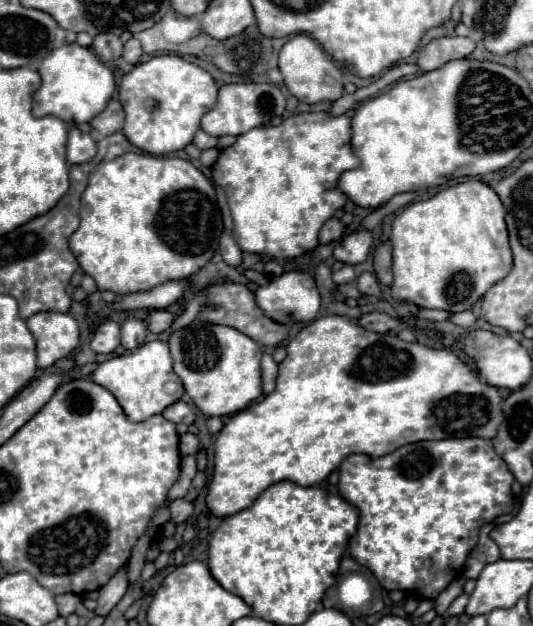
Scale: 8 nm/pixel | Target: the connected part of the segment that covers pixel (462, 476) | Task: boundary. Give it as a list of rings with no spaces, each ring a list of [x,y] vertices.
[[[445,438],[415,442],[399,450],[369,458],[351,454],[339,468],[339,494],[359,510],[359,526],[349,542],[351,556],[369,568],[385,590],[417,590],[425,598],[435,598],[463,570],[463,564],[477,544],[479,528],[513,508],[513,474],[495,454],[491,440]]]

